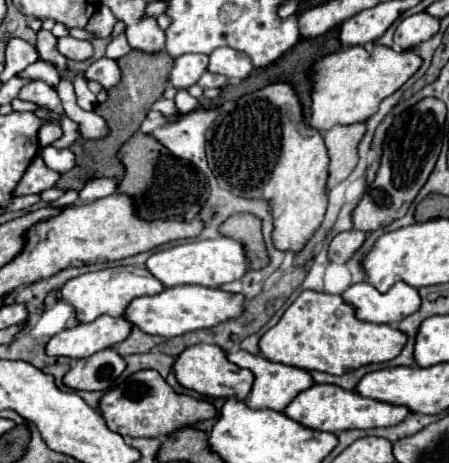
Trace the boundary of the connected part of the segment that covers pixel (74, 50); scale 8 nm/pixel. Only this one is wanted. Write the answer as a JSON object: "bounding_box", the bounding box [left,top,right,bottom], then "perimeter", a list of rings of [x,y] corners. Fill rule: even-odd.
{"bounding_box":[57,36,93,62],"perimeter":[[[65,36],[57,40],[57,48],[67,60],[75,60],[75,62],[83,62],[93,56],[93,46],[89,40],[75,40],[71,36]]]}

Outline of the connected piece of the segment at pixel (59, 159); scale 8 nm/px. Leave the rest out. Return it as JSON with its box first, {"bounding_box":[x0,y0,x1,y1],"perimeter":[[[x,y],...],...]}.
{"bounding_box":[43,146,75,176],"perimeter":[[[47,146],[43,152],[43,162],[49,170],[55,170],[63,176],[65,172],[69,172],[75,166],[75,154],[69,148],[59,150],[59,148]]]}

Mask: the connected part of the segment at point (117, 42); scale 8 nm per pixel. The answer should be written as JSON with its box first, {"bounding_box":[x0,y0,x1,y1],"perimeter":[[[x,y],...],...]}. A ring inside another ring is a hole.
{"bounding_box":[107,34,131,60],"perimeter":[[[125,34],[113,38],[111,44],[107,46],[107,58],[111,58],[111,60],[119,60],[121,56],[127,56],[129,52],[131,52],[131,46],[127,46]]]}

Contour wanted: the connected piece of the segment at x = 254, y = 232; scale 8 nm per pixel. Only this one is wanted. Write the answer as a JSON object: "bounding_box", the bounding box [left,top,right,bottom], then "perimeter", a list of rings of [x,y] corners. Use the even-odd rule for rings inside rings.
{"bounding_box":[219,214,269,270],"perimeter":[[[233,214],[219,226],[219,234],[227,238],[235,238],[245,248],[245,258],[251,270],[261,270],[267,266],[269,256],[265,252],[261,222],[253,214]]]}

